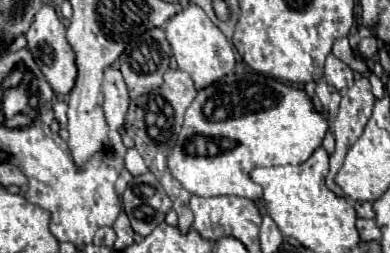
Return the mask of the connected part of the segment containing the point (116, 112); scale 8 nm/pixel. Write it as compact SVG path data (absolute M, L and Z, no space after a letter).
M108 68L102 80L102 90L104 90L104 114L106 122L110 126L110 148L124 158L126 146L122 144L122 138L118 130L124 126L124 118L130 106L130 96L128 88L124 84L124 78L118 68Z

